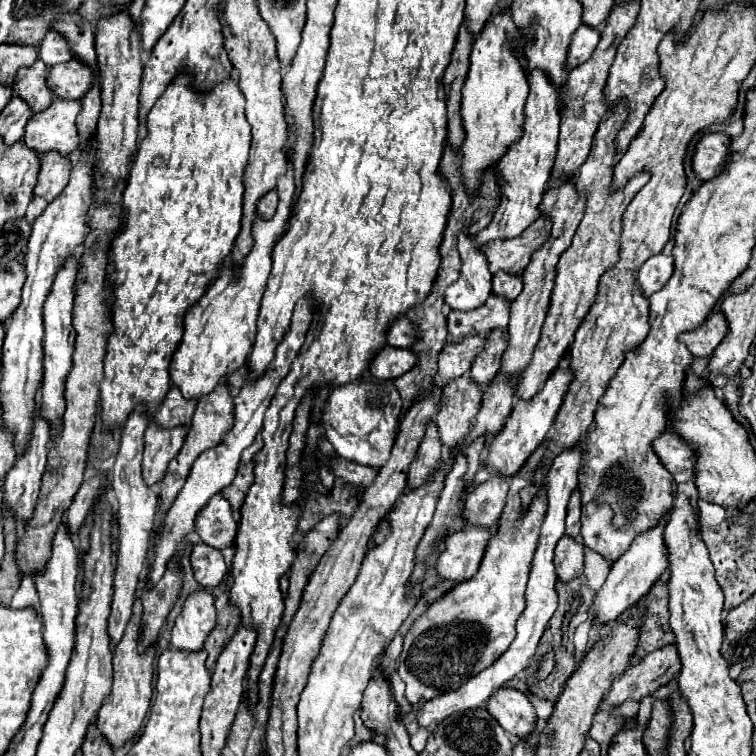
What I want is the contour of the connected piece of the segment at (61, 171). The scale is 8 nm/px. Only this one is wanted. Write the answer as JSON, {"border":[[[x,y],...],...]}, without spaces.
{"border":[[[58,152],[42,154],[34,196],[40,196],[46,202],[52,202],[68,184],[70,172],[72,172],[72,164],[68,156],[60,156]]]}

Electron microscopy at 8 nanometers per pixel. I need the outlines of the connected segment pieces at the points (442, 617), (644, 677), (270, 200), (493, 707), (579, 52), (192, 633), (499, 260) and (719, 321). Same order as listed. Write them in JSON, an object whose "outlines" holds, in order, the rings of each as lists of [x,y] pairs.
{"outlines":[[[[546,488],[538,492],[524,516],[520,516],[518,500],[508,498],[476,576],[454,584],[452,590],[432,602],[432,606],[412,622],[404,636],[398,664],[398,674],[406,684],[404,696],[410,704],[432,700],[460,688],[464,680],[476,676],[476,672],[482,672],[506,652],[516,636],[514,624],[524,610],[524,584],[528,582],[528,568],[532,566],[532,552],[536,548],[536,536],[540,536],[546,506]]],[[[664,646],[642,658],[640,664],[628,668],[618,680],[614,680],[598,710],[610,714],[610,708],[620,706],[626,700],[642,700],[660,686],[668,684],[678,670],[680,660],[676,656],[676,646]]],[[[276,190],[264,194],[264,196],[260,198],[260,202],[258,202],[258,216],[260,216],[262,220],[272,218],[274,212],[276,212],[276,204],[278,204],[278,192],[276,192]]],[[[498,688],[486,702],[486,710],[512,738],[536,732],[536,712],[528,698],[514,688]]],[[[582,24],[574,34],[572,34],[572,42],[568,46],[568,58],[566,58],[566,66],[568,72],[576,66],[580,66],[584,60],[588,60],[588,56],[592,56],[596,42],[600,42],[600,32],[594,30],[592,26]]],[[[206,590],[192,592],[176,618],[170,646],[186,652],[202,650],[214,624],[216,624],[214,598]]],[[[538,218],[516,238],[494,240],[490,244],[480,246],[480,252],[488,260],[488,270],[492,274],[496,272],[508,272],[514,276],[516,272],[520,274],[526,268],[530,254],[548,238],[548,232],[550,232],[550,220]]],[[[714,312],[698,328],[680,334],[680,342],[688,346],[692,356],[710,356],[714,348],[720,344],[720,340],[726,336],[726,332],[728,332],[728,324],[724,320],[724,314]]]]}

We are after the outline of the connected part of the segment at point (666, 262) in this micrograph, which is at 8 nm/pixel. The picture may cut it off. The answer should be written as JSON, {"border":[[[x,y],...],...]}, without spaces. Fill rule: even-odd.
{"border":[[[656,254],[642,264],[636,278],[636,282],[640,284],[642,296],[650,298],[656,290],[660,290],[668,282],[668,278],[672,276],[672,264],[674,264],[674,258],[664,254]]]}

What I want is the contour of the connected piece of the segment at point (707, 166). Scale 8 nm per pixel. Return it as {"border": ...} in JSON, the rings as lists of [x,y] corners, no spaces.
{"border":[[[708,132],[704,134],[692,154],[692,170],[698,180],[710,180],[720,172],[720,164],[724,156],[728,156],[728,136],[724,132]]]}

